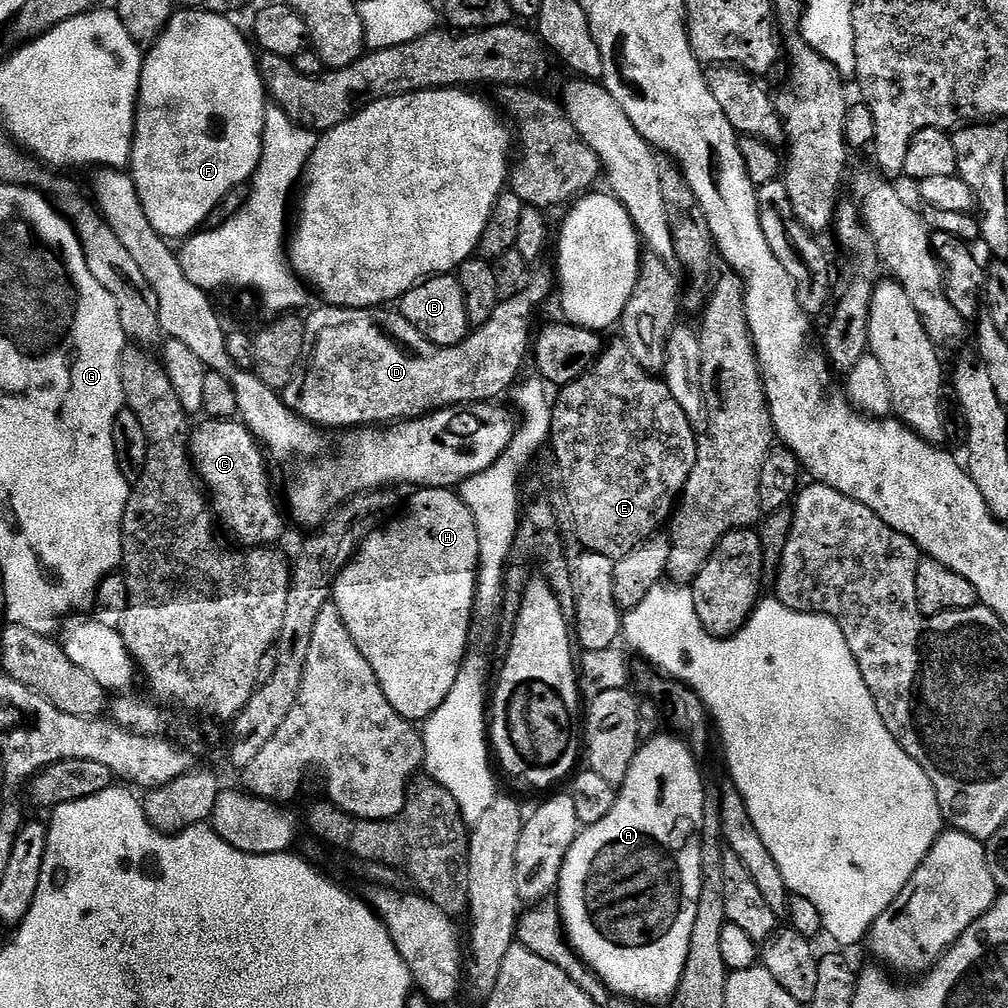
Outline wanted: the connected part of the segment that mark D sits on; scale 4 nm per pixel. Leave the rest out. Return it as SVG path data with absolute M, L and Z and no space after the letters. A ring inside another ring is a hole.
M533 271L523 290L514 294L514 298L501 300L494 314L490 314L490 322L486 322L486 326L469 331L461 344L449 348L439 348L434 346L434 342L422 338L422 334L406 322L399 310L389 310L384 306L339 308L333 304L313 307L304 320L304 357L292 381L282 389L284 405L300 419L321 429L355 430L361 426L384 426L389 422L415 420L430 412L461 404L499 401L500 395L511 393L521 379L520 371L524 368L524 359L529 359L530 341L534 336L532 319L551 292L553 295L553 273L551 276L548 272Z

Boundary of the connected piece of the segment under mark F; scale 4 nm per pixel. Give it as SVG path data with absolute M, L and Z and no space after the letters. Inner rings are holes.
M199 10L173 11L172 20L164 27L164 32L155 44L147 49L140 65L140 94L136 98L136 125L132 135L132 159L130 175L138 190L138 198L142 202L142 210L146 210L146 218L150 218L150 226L158 230L158 234L172 242L180 242L203 229L208 223L208 215L219 206L222 198L230 194L239 184L248 184L262 158L262 138L264 137L264 109L266 93L264 79L260 77L260 66L257 53L244 36L228 21L227 15L218 12L202 12Z

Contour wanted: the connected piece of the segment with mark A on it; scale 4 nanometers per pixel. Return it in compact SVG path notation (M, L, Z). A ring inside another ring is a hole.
M659 734L641 743L634 762L630 762L630 774L616 793L614 810L602 822L587 825L570 846L558 889L560 919L572 949L610 991L629 1002L668 1002L676 995L686 954L690 954L690 934L702 894L700 835L706 785L696 765L697 753L679 735L667 735Z

